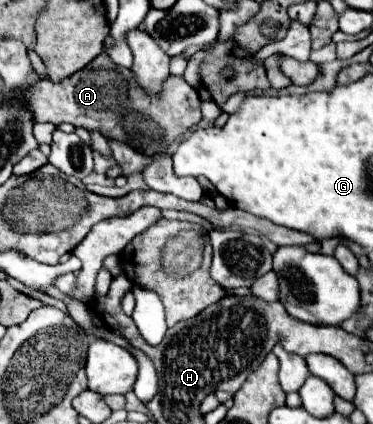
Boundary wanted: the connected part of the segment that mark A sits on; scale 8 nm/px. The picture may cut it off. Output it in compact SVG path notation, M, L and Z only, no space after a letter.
M98 55L62 83L50 83L48 79L38 81L32 89L24 91L24 99L34 113L36 123L72 123L74 127L84 127L88 131L94 129L110 139L120 139L146 155L164 153L172 141L200 121L200 97L182 77L170 75L162 95L148 97L144 91L138 91L130 69L114 67L106 55Z

